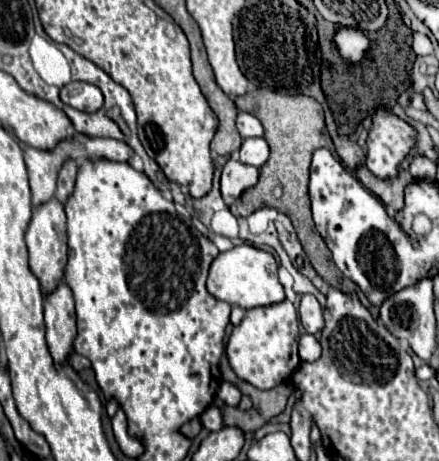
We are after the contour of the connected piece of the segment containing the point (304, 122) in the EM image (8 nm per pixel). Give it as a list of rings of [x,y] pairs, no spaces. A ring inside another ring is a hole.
[[[256,89],[256,91],[250,91],[242,97],[238,97],[236,105],[240,111],[246,111],[246,113],[252,113],[254,117],[258,117],[262,121],[262,125],[266,127],[266,141],[270,145],[270,159],[260,169],[260,179],[254,185],[256,193],[260,195],[260,201],[266,207],[278,209],[280,213],[290,217],[290,221],[294,223],[294,229],[298,233],[298,239],[300,239],[312,267],[316,269],[316,273],[332,287],[348,293],[348,281],[344,279],[344,275],[338,271],[338,267],[330,259],[330,251],[328,251],[324,239],[318,235],[314,221],[312,221],[312,215],[310,215],[308,167],[310,167],[312,153],[320,147],[334,151],[332,139],[330,139],[328,129],[324,125],[324,111],[322,111],[320,103],[312,97],[306,97],[306,95],[278,95],[276,93],[276,99],[274,99],[274,95],[270,91]],[[270,125],[276,127],[274,141],[272,141],[272,137],[268,137]]]

